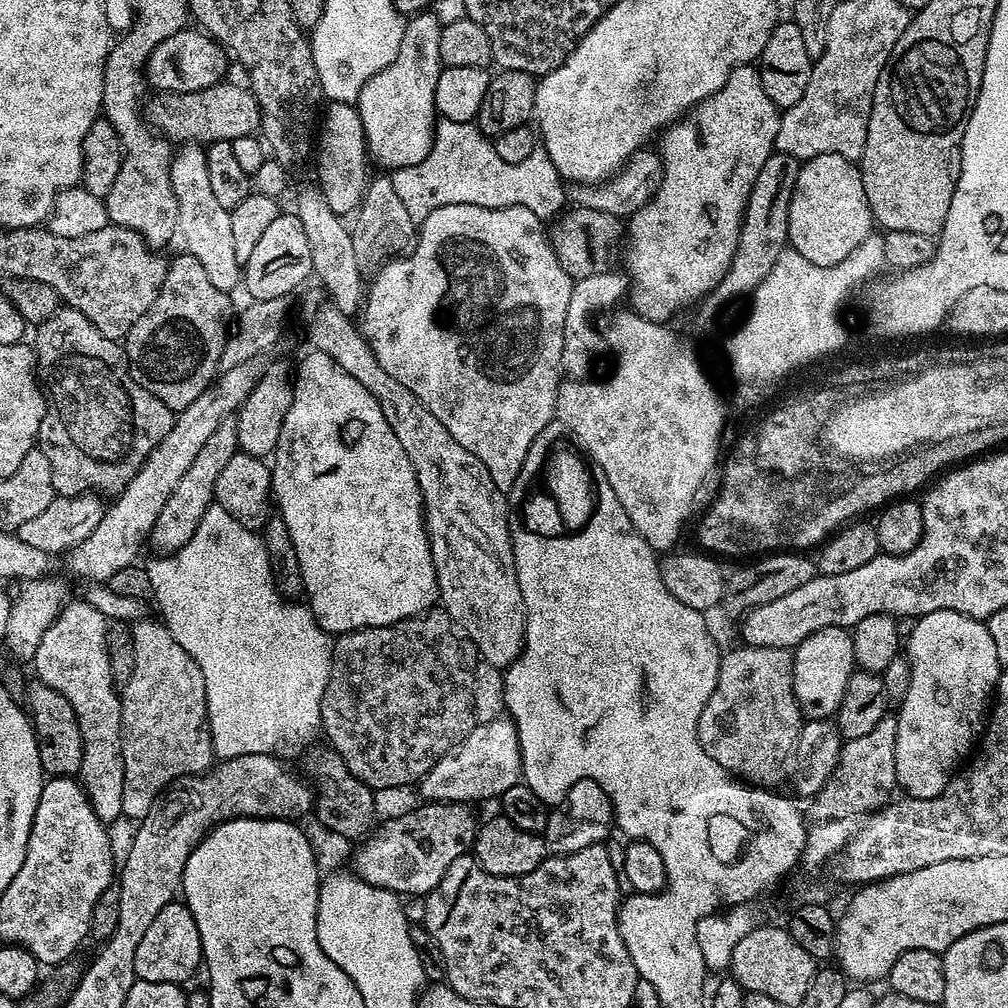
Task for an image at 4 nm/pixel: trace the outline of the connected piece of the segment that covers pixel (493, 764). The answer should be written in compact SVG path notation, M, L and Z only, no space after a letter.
M501 718L477 724L461 744L456 744L418 782L418 789L428 802L464 804L470 800L495 801L505 788L521 783L520 743L514 722Z

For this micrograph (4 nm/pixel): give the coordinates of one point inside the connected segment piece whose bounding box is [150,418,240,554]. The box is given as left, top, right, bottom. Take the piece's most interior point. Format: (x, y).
(175, 525)

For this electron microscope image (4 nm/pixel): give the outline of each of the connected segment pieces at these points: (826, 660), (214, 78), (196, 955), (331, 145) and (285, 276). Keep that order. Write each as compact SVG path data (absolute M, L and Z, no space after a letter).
M823 628L797 644L792 652L792 681L801 713L810 720L835 717L842 694L846 694L846 682L855 668L854 642L847 628Z
M185 26L182 30L178 30L178 34L166 38L162 42L158 42L158 46L154 46L154 54L150 54L150 58L148 59L146 80L151 87L152 84L156 87L155 91L157 93L206 90L225 79L224 71L228 68L227 59L229 60L229 57L226 55L220 41L212 39L207 32L201 30L199 27Z
M173 902L158 910L158 918L150 922L142 942L134 954L134 970L137 980L146 982L170 982L183 985L202 964L198 922L194 922L192 909L183 902Z
M331 101L322 112L322 119L318 124L318 143L314 148L314 160L316 156L316 176L320 193L326 198L326 202L330 202L330 210L334 210L338 214L355 213L360 207L364 190L368 186L370 179L370 157L368 154L368 143L366 142L366 134L362 130L362 118L357 110L355 103L347 104L346 102Z
M282 214L270 222L269 228L262 233L262 239L254 245L250 258L242 266L242 288L249 292L252 300L265 300L288 296L303 282L313 275L312 259L310 258L310 241L306 239L306 230L302 230L302 222L295 214Z

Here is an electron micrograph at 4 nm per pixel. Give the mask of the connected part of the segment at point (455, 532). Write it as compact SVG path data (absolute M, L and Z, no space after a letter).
M330 297L316 298L314 304L298 306L298 314L305 320L306 338L313 351L330 355L334 362L362 382L362 386L374 394L382 408L391 430L397 435L402 448L414 466L420 491L423 494L425 528L431 544L431 556L438 578L440 599L443 611L456 624L457 628L474 642L479 659L498 669L505 669L520 657L524 648L524 603L522 590L518 586L514 554L512 553L512 534L508 508L510 500L505 492L498 490L490 478L490 470L466 446L460 442L416 394L411 393L402 382L383 370L377 360L375 347L362 336L349 315L341 312Z

